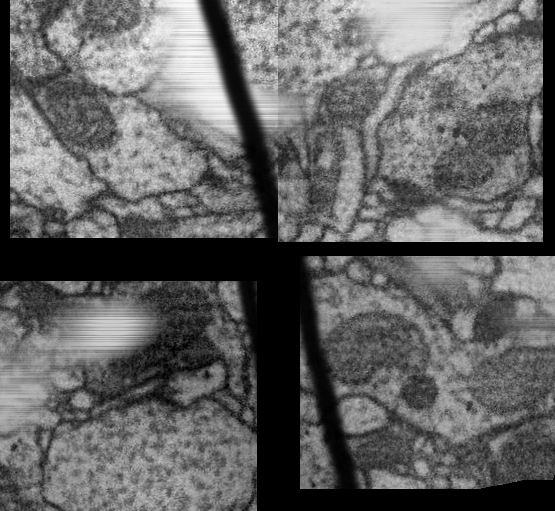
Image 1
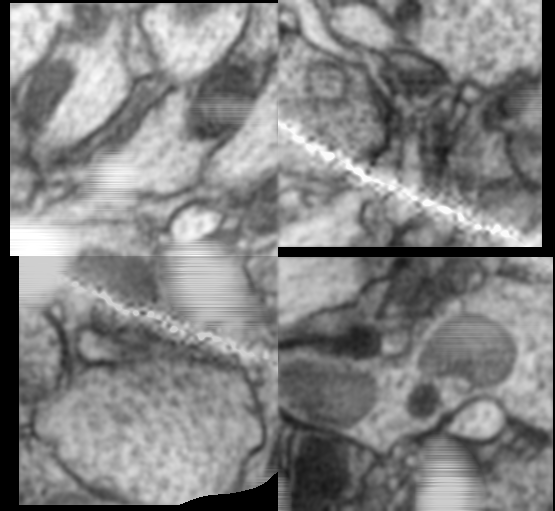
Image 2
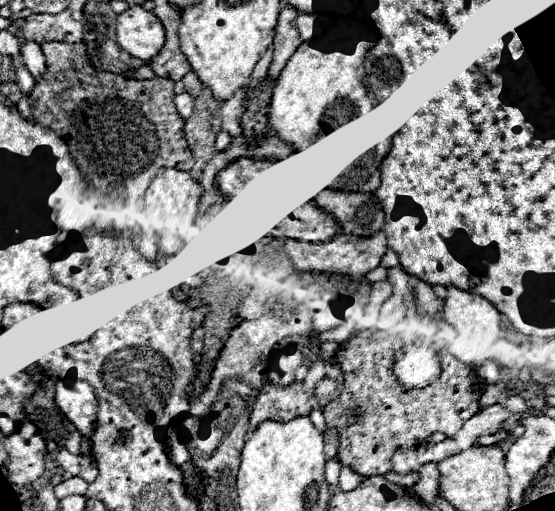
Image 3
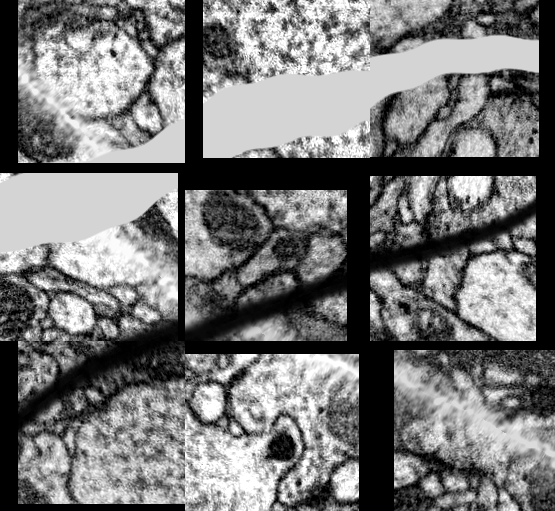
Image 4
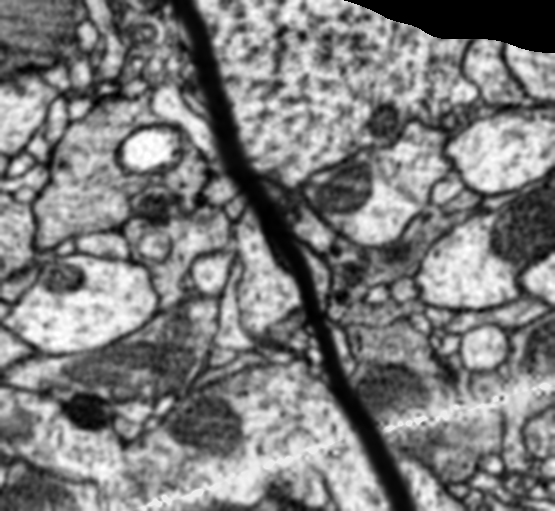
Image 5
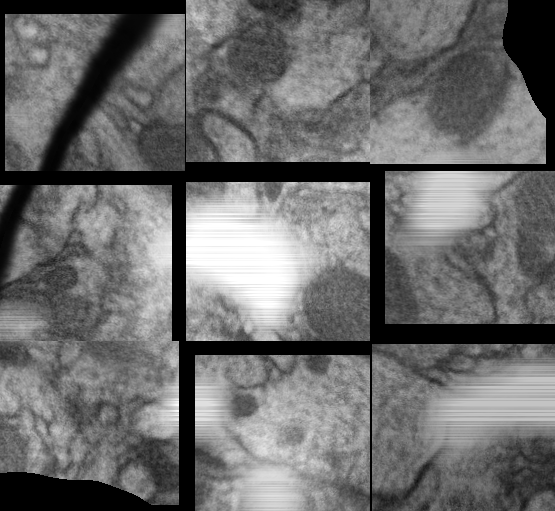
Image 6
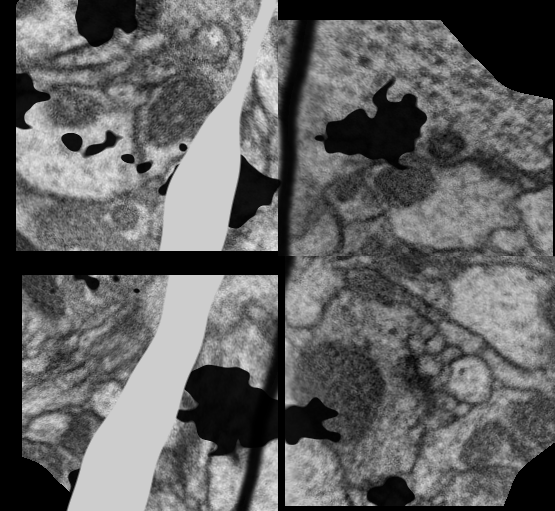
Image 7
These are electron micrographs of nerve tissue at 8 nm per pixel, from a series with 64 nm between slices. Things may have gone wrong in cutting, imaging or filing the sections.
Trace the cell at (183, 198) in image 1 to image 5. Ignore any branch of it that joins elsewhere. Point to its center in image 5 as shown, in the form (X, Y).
(440, 317)

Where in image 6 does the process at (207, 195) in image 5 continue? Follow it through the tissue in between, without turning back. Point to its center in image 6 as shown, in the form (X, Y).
(89, 146)

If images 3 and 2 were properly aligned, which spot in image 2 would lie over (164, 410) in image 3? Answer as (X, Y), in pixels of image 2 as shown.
(433, 344)

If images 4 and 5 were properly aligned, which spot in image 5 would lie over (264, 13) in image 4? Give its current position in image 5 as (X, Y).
(346, 86)

